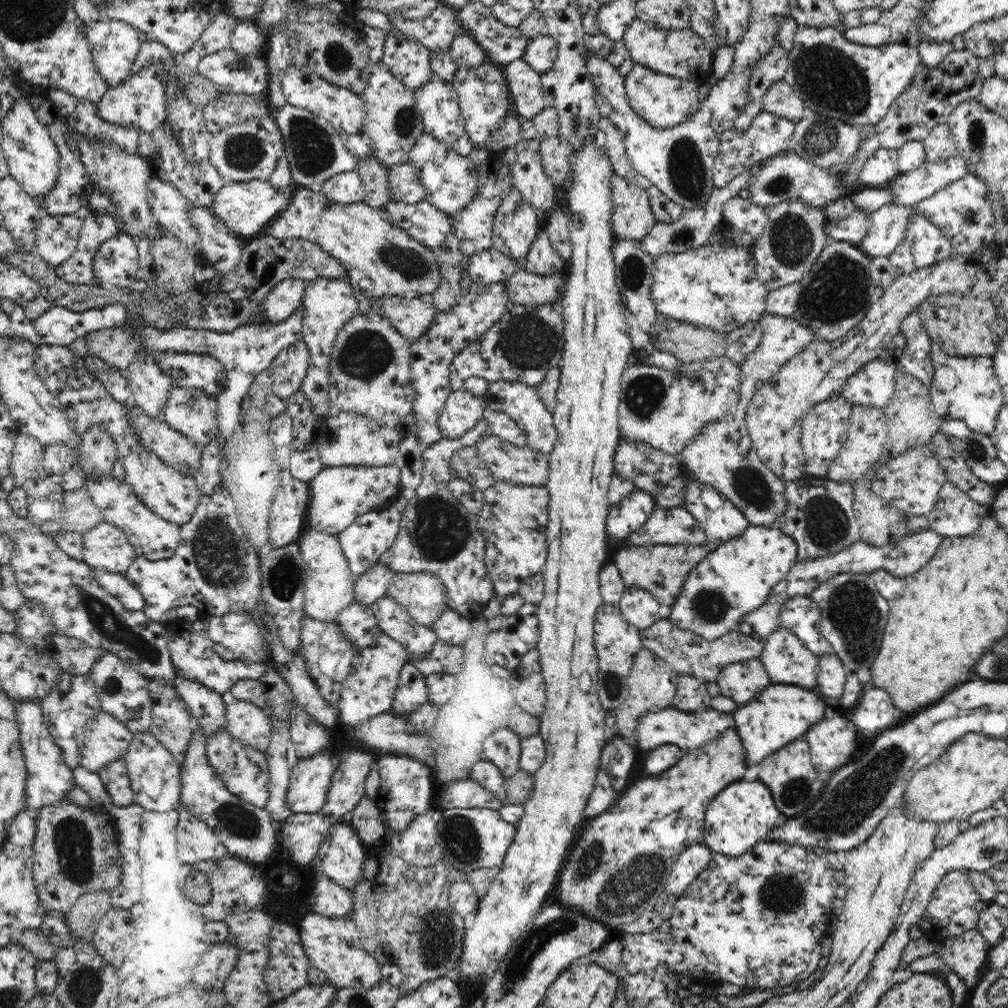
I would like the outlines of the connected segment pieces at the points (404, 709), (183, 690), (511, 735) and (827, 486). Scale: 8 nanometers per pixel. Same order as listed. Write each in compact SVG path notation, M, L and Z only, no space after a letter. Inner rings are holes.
M406 663L398 676L398 685L393 698L392 713L407 716L422 704L429 702L425 676L412 663Z
M176 672L172 686L184 699L190 713L196 717L205 736L211 736L226 727L225 705L220 693Z
M503 727L486 738L480 753L480 761L492 762L505 779L508 779L520 770L520 750L521 738L512 730Z
M805 475L796 481L785 481L785 497L788 512L777 518L775 526L796 543L796 562L829 557L861 540L860 523L853 510L851 483L838 483L828 478Z

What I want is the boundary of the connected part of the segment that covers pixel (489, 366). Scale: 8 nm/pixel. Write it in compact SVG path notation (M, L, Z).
M512 304L509 310L502 315L498 322L494 323L482 336L478 336L472 344L463 348L454 356L449 367L450 390L460 389L464 380L479 377L488 382L518 381L528 386L535 387L552 368L559 366L564 348L563 320L559 308L552 304L540 306Z

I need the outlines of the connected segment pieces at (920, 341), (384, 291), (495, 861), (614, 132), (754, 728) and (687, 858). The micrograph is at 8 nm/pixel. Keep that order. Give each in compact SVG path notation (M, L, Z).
M918 308L908 316L904 316L898 328L898 335L902 335L906 341L899 365L904 372L916 377L924 385L930 384L934 375L934 366L928 353L930 352L930 337L925 331Z
M298 187L292 195L286 210L257 238L305 239L336 258L347 272L346 280L353 289L359 313L368 313L388 296L429 299L440 288L442 271L435 250L412 239L394 224L385 209L374 209L363 201L348 206L334 205L322 193L305 187Z
M450 808L437 813L439 848L444 861L462 873L487 869L491 873L500 869L510 844L514 841L516 827L504 821L497 810L489 808Z
M601 119L600 123L601 138L607 150L609 161L613 168L613 174L624 177L645 189L650 185L644 176L635 173L629 166L628 157L626 157L626 149L624 149L624 141L622 134L618 129L608 122L608 119Z
M771 684L750 702L738 704L737 710L731 714L732 728L740 738L747 769L753 773L767 756L790 742L803 738L811 726L816 725L831 710L816 690L810 691L788 684Z
M702 843L690 846L678 854L668 880L664 882L663 890L668 897L680 897L681 894L694 882L701 870L704 870L711 858L711 851Z

